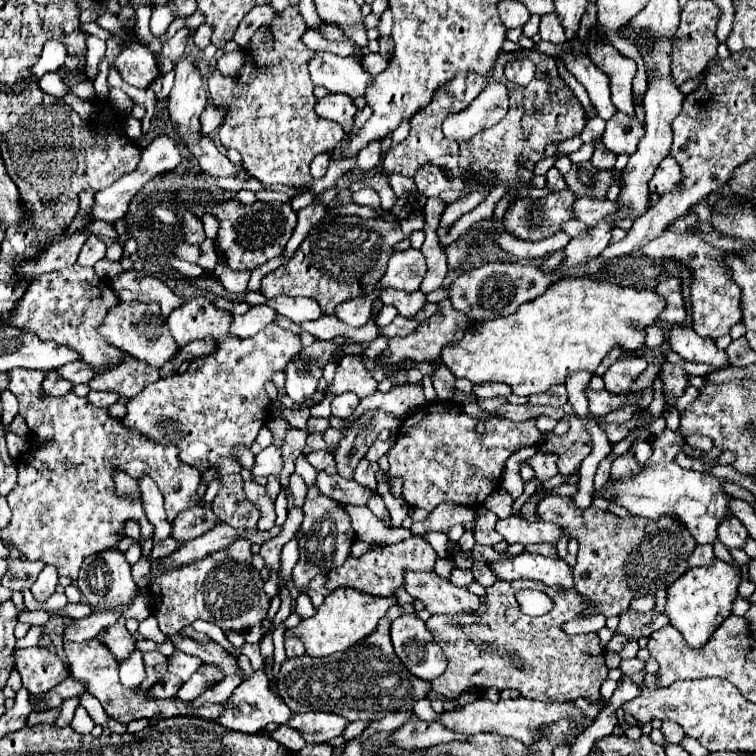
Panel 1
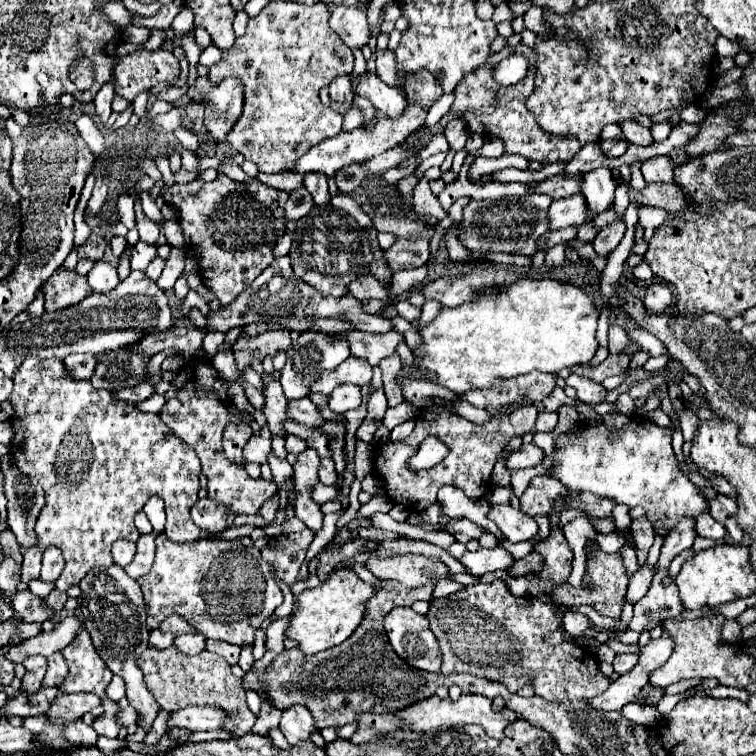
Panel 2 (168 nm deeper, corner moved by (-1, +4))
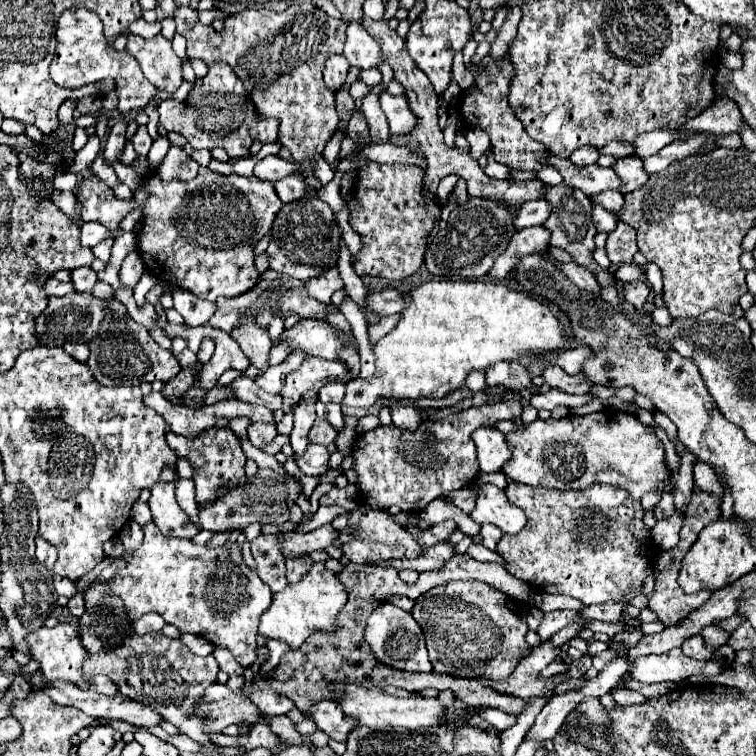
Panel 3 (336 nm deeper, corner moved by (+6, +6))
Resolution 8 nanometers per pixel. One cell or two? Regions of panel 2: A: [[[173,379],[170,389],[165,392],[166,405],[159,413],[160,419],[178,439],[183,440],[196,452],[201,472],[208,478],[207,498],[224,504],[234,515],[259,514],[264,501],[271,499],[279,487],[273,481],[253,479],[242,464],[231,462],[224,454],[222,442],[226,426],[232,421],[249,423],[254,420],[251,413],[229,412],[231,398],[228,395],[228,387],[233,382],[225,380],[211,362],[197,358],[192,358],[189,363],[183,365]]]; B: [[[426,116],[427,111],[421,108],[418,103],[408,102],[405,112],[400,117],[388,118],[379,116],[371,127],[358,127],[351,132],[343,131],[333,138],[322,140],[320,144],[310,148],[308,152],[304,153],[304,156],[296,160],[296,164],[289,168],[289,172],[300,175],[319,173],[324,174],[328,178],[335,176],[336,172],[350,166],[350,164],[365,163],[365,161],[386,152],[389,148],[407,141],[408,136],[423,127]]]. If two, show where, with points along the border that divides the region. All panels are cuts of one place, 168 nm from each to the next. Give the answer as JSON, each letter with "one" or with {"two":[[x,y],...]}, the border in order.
{"A":"one","B":"one"}

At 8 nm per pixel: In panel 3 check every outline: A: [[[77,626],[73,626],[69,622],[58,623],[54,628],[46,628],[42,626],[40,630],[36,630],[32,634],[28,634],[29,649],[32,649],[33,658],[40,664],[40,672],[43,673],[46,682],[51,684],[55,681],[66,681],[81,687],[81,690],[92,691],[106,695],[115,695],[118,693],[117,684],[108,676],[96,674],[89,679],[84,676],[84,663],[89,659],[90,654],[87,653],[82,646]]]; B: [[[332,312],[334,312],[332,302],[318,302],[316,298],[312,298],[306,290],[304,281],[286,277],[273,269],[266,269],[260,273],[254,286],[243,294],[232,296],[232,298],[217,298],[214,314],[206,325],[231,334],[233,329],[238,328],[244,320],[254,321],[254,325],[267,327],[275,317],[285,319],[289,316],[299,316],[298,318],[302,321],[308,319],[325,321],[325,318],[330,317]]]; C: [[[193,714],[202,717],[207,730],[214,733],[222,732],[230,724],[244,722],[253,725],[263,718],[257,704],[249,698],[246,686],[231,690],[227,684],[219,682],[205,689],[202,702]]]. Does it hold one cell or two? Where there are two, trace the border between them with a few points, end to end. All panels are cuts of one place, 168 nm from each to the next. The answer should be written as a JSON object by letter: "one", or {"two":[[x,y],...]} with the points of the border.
{"A":"one","B":"one","C":"one"}

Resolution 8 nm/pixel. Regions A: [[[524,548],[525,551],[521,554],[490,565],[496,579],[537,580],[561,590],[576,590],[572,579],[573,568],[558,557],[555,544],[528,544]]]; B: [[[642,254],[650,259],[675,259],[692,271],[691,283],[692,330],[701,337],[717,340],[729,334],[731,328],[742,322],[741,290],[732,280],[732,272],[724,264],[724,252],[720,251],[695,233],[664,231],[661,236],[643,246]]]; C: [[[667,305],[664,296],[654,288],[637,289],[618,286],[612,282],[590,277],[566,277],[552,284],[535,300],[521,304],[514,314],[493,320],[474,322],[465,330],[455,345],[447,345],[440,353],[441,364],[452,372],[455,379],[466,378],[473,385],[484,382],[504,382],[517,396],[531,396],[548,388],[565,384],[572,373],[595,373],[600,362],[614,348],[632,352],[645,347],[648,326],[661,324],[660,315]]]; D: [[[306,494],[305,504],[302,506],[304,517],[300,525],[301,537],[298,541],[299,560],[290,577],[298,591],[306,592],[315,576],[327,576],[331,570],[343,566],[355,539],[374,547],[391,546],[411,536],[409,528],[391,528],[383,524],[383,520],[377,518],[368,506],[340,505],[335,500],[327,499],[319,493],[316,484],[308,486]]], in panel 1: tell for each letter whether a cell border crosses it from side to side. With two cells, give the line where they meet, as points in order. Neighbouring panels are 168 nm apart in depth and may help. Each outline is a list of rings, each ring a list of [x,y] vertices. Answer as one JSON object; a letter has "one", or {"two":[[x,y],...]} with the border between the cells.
{"A":{"two":[[525,551],[542,555],[558,558]]},"B":"one","C":"one","D":{"two":[[342,505],[350,518],[351,527],[356,538]]}}

